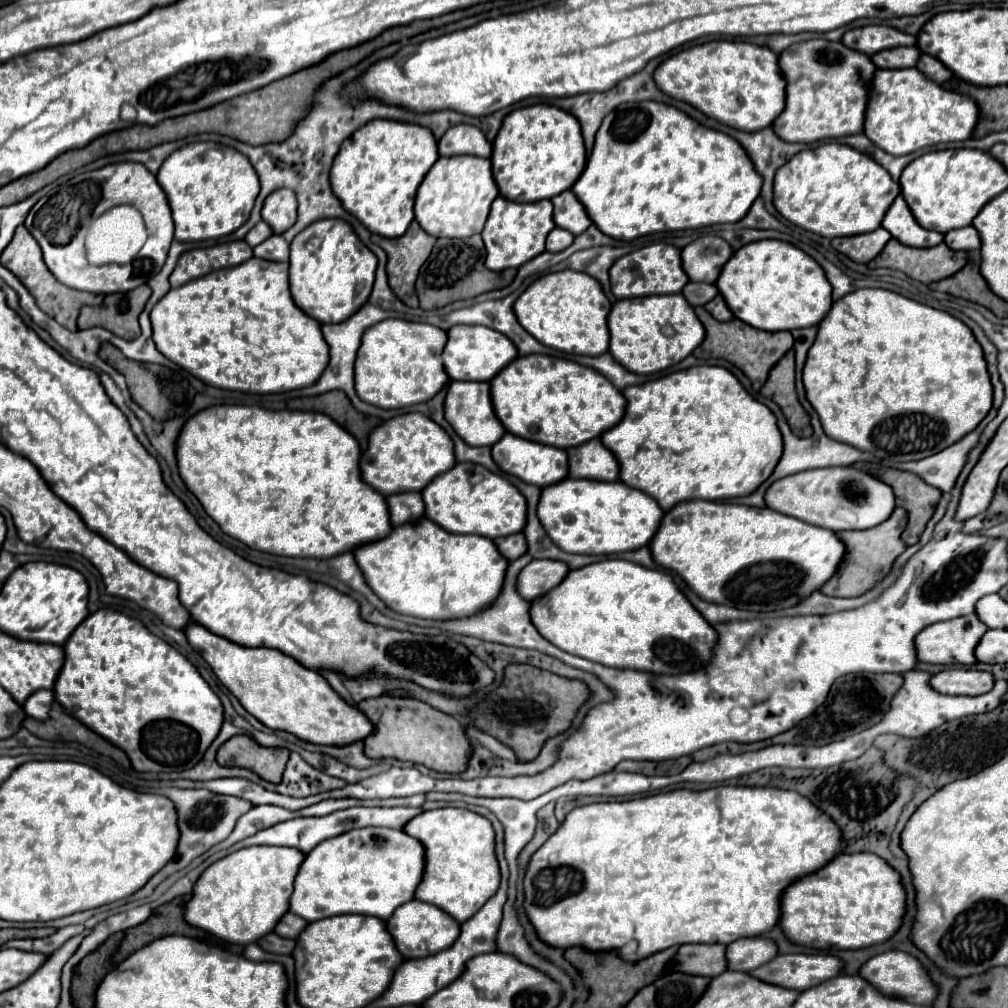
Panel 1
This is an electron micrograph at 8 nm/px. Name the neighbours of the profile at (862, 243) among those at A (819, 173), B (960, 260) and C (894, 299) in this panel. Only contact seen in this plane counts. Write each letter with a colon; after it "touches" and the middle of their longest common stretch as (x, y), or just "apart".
A: touches (856, 234)
B: touches (879, 251)
C: apart

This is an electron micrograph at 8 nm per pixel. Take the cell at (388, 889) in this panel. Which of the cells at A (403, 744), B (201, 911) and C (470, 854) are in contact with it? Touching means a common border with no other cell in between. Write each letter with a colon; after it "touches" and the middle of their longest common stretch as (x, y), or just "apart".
A: apart
B: touches (293, 882)
C: touches (424, 858)

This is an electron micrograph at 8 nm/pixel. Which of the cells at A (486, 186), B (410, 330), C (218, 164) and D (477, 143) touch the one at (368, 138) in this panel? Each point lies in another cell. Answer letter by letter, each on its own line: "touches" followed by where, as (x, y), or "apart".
A: touches (419, 185)
B: apart
C: apart
D: touches (437, 149)

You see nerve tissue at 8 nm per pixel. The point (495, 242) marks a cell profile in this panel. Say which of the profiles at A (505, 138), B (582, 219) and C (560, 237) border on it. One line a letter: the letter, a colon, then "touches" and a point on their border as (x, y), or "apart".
A: touches (523, 202)
B: touches (553, 212)
C: touches (546, 237)

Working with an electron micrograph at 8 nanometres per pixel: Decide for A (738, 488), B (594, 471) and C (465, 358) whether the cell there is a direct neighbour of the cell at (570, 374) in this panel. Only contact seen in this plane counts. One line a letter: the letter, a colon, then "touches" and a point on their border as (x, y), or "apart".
A: touches (620, 418)
B: touches (582, 443)
C: touches (503, 367)

